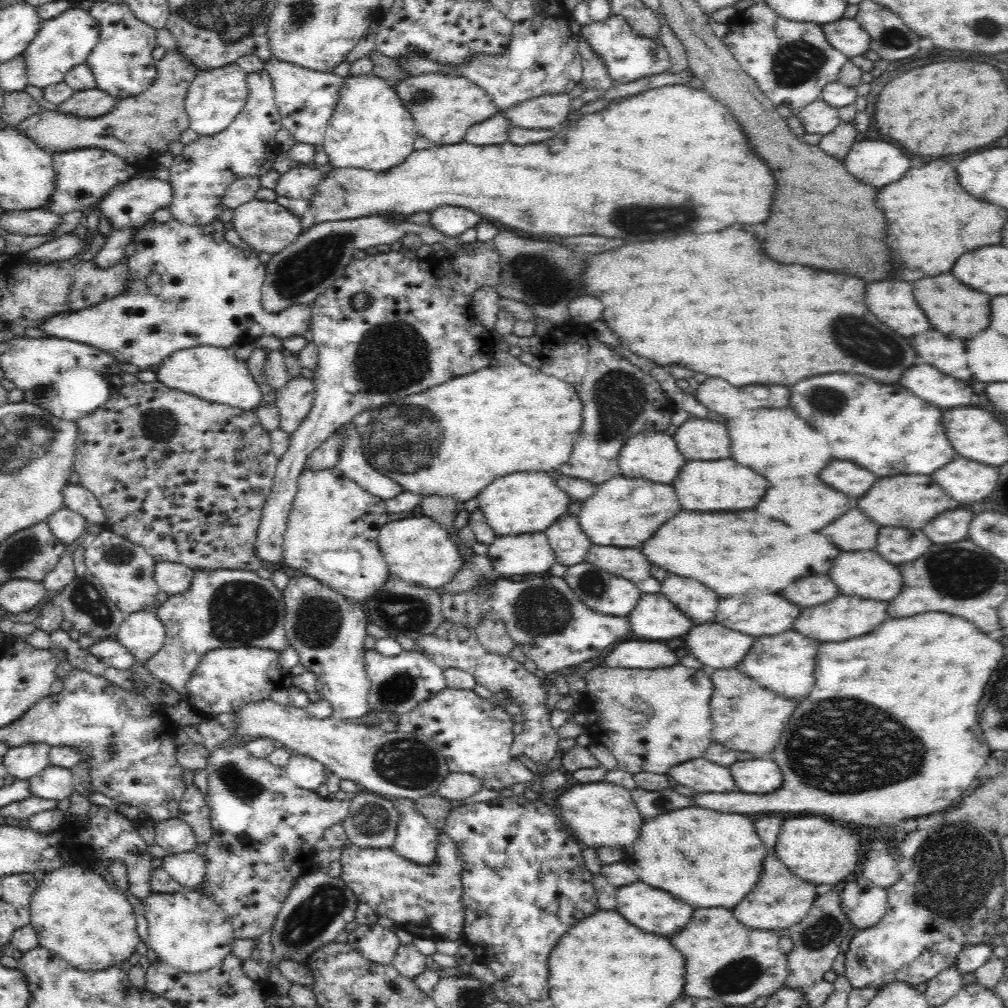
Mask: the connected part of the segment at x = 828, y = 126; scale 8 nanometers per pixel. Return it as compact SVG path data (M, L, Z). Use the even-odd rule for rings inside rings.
M822 98L807 104L797 114L806 134L820 134L826 136L841 123L838 109L830 106Z

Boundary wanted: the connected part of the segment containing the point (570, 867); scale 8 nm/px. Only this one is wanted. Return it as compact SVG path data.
M514 794L454 807L447 815L442 831L456 843L463 866L464 943L472 949L476 962L492 970L502 987L520 988L530 1001L547 1005L547 959L550 950L558 944L562 934L600 909L593 877L585 868L583 850L576 837L547 802Z

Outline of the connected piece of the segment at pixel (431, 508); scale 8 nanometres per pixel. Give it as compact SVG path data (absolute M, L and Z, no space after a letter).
M425 496L421 498L419 507L422 509L423 516L436 521L448 537L455 542L462 562L467 563L473 559L476 554L472 547L462 545L461 539L458 538L458 530L454 530L454 520L456 520L459 511L457 510L457 501L454 498L441 498L440 496Z

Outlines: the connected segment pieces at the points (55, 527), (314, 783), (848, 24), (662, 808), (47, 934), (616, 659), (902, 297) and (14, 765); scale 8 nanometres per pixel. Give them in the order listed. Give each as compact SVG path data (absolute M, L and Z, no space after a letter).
M63 507L55 511L45 521L55 538L63 542L63 545L69 547L74 545L79 536L88 526L87 521L76 512Z
M293 754L284 769L290 779L306 790L316 790L327 779L323 765L308 756L299 757Z
M840 18L835 22L821 26L826 41L832 48L850 56L863 55L870 44L870 35L853 19Z
M636 787L631 791L631 797L634 799L640 814L644 818L654 818L660 814L668 814L672 810L680 810L686 806L692 806L694 799L684 796L674 791L666 789L661 791L647 791Z
M75 862L49 872L42 882L37 883L34 894L30 896L29 909L30 925L36 931L39 946L58 954L58 957L70 963L75 970L98 971L120 964L136 950L136 944L141 939L136 931L136 915L127 895L117 890L108 877L104 878L94 870Z
M664 641L658 642L618 642L618 646L608 652L604 663L610 668L638 669L638 668L662 668L662 666L674 666L676 656L666 646Z
M882 280L868 284L866 306L880 322L890 326L904 338L930 330L924 312L918 308L912 296L910 282Z
M44 742L8 748L8 753L3 757L4 767L6 767L8 774L12 774L12 776L16 776L20 780L29 780L50 765L50 749L51 746Z

